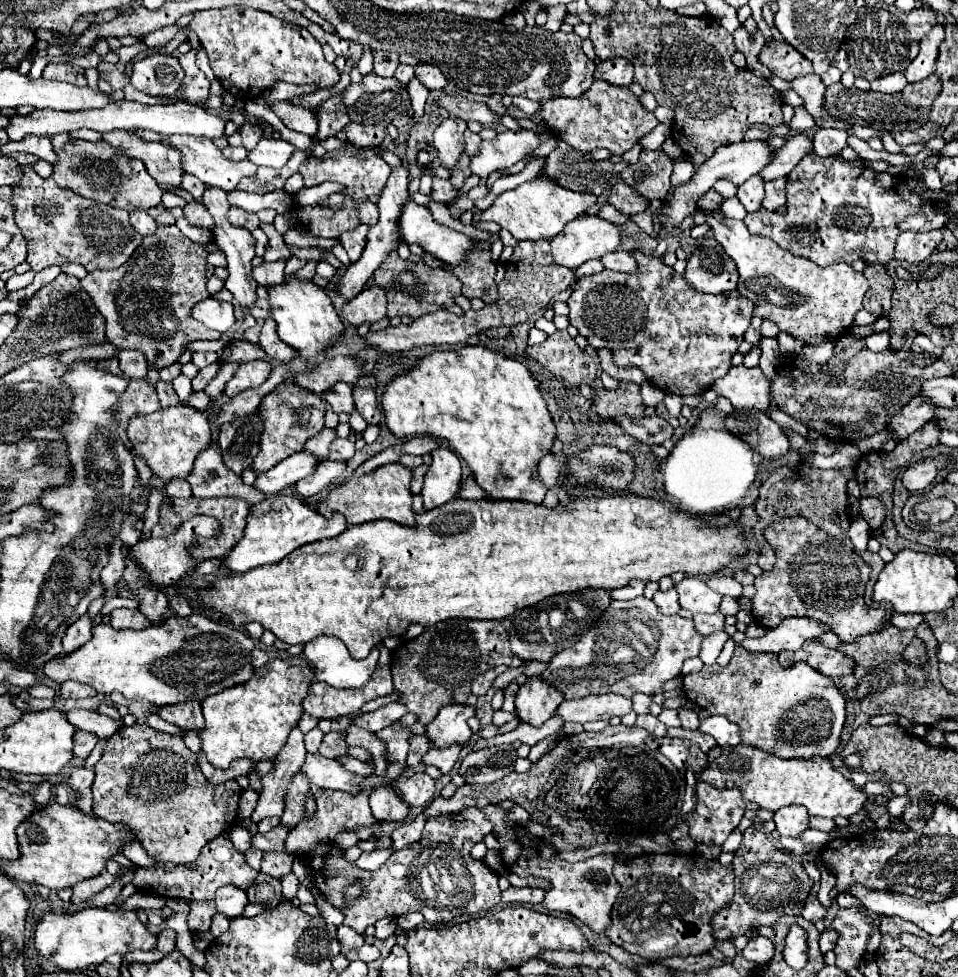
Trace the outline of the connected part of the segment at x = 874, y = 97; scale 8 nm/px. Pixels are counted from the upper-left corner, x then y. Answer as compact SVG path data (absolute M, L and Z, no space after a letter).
M933 74L931 78L915 84L907 84L897 94L879 94L879 92L861 92L857 88L843 88L841 82L831 84L825 92L825 110L831 110L831 116L849 120L851 124L859 126L871 126L877 130L887 132L903 132L903 130L917 130L919 126L927 124L929 112L933 108L935 98L939 96L941 84L939 76Z

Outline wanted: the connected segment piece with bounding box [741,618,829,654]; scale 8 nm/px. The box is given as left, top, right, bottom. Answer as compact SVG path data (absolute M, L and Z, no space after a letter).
M787 618L777 628L767 630L761 638L745 638L741 646L749 652L773 652L781 650L799 650L803 642L815 640L821 634L829 632L821 622L813 622L811 618Z

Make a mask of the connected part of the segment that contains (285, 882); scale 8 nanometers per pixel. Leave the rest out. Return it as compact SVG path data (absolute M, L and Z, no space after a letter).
M289 872L289 874L285 874L285 876L281 878L281 886L283 886L283 896L287 896L287 898L291 900L291 898L295 898L295 894L297 894L299 880L297 880L297 876L295 876L293 872Z

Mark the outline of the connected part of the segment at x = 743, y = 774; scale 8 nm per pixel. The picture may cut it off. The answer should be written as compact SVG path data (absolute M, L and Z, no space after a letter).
M715 746L709 752L709 768L703 770L701 780L715 786L715 788L737 788L741 790L745 800L757 802L761 808L765 810L779 810L791 804L801 804L809 810L811 816L823 816L823 818L851 818L853 814L857 814L859 810L863 810L867 796L863 794L861 788L857 788L851 780L847 780L837 768L831 766L829 758L809 758L809 760L801 760L801 758L793 758L793 760L781 760L773 754L767 754L759 748L753 746Z

